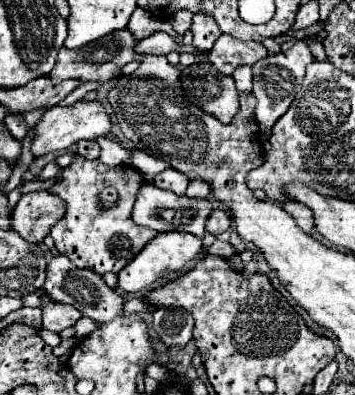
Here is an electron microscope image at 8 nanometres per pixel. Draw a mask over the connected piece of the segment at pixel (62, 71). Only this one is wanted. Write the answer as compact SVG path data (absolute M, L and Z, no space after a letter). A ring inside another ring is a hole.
M118 29L82 49L66 49L62 47L58 51L58 59L56 59L56 65L50 73L52 81L54 83L60 83L64 79L80 79L80 81L108 81L108 79L114 79L116 75L122 73L122 67L130 61L134 61L134 47L136 47L138 39L128 31L128 29Z

